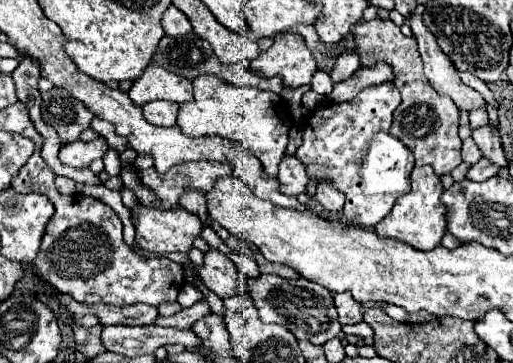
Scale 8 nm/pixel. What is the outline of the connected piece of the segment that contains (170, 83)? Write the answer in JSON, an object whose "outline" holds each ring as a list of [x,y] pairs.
{"outline":[[[149,64],[147,70],[133,82],[127,94],[137,106],[143,106],[153,100],[171,100],[183,104],[193,100],[193,86],[187,78],[175,76],[161,66]]]}

